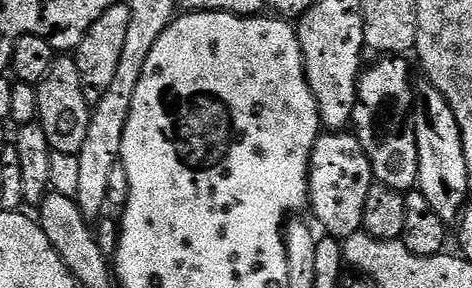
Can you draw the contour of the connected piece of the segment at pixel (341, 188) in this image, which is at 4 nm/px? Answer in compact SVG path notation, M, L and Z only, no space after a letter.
M351 130L329 131L316 140L308 166L308 202L329 236L343 241L363 228L366 197L373 182L370 157Z

